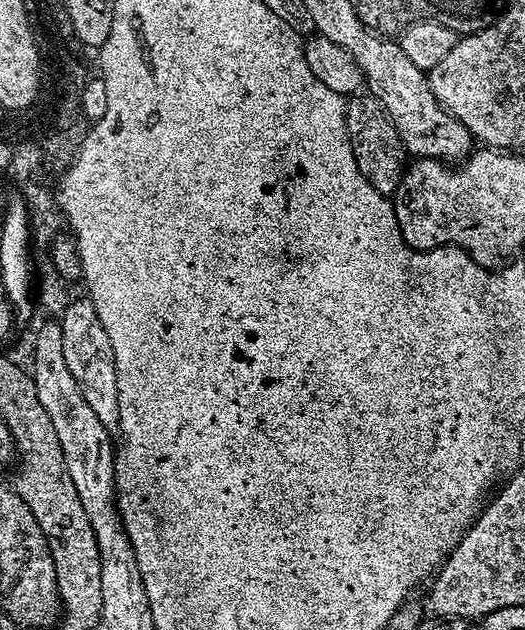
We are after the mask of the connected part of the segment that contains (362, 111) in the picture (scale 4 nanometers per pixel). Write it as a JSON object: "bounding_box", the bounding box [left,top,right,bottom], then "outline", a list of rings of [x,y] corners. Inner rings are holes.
{"bounding_box":[344,93,406,196],"outline":[[[370,93],[354,94],[345,101],[344,115],[346,132],[350,148],[354,152],[354,160],[358,164],[358,172],[366,176],[368,183],[378,193],[385,196],[395,195],[400,189],[400,178],[406,172],[406,151],[382,104]]]}

